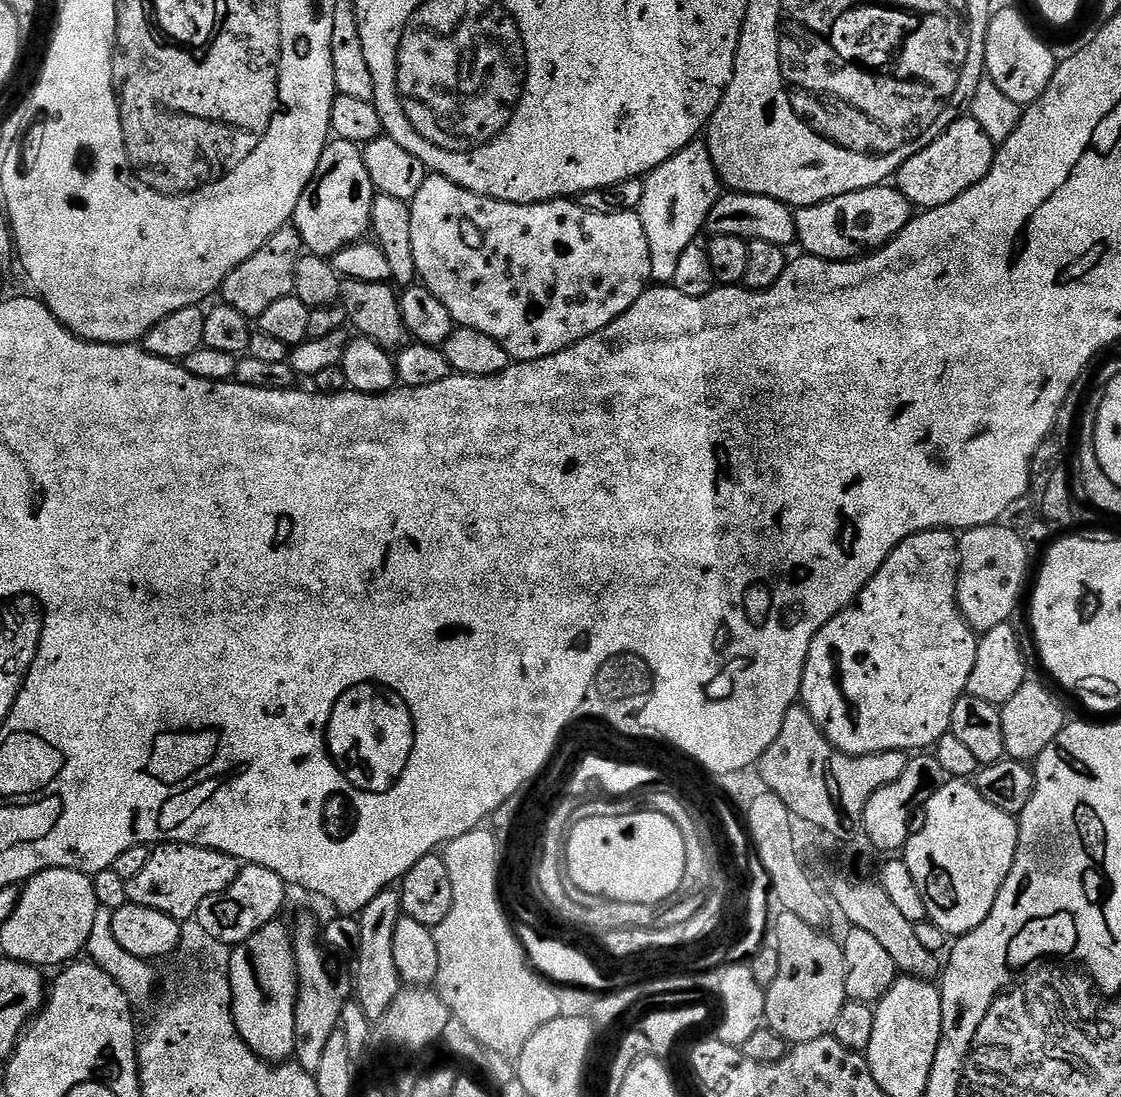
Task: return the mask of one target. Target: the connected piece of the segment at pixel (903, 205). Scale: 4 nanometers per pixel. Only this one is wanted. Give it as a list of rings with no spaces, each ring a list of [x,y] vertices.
[[[895,187],[863,188],[799,209],[795,213],[796,239],[807,255],[823,260],[854,260],[883,248],[908,225],[913,215],[913,204]]]

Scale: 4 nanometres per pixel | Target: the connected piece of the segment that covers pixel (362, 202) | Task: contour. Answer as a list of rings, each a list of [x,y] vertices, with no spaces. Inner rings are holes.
[[[333,139],[314,170],[314,178],[298,198],[294,226],[305,249],[313,256],[331,258],[349,244],[363,241],[372,226],[372,199],[377,194],[364,165],[363,151],[350,142]]]

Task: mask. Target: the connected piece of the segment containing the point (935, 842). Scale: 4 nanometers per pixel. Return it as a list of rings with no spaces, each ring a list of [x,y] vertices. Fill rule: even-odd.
[[[949,778],[924,805],[923,816],[924,825],[921,828],[919,825],[909,835],[908,842],[902,849],[902,858],[910,870],[910,878],[914,878],[922,894],[922,902],[926,902],[930,924],[949,932],[952,938],[959,938],[982,926],[982,922],[990,914],[1016,861],[1020,825],[1017,817],[986,802],[986,798],[978,794],[975,783],[964,778]]]

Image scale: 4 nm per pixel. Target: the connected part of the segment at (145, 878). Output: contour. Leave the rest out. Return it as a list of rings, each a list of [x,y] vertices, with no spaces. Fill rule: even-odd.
[[[169,844],[153,847],[148,853],[146,866],[128,882],[128,898],[131,903],[158,910],[181,922],[191,921],[202,898],[225,892],[236,881],[238,862],[224,852],[212,848],[199,848],[193,844]]]

